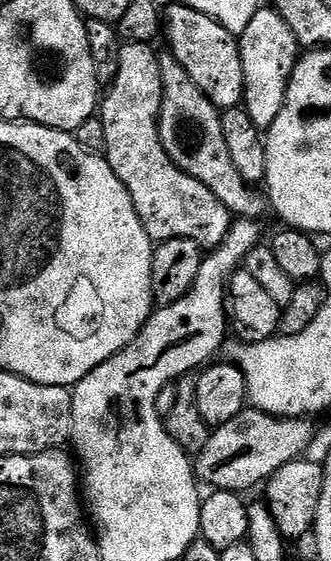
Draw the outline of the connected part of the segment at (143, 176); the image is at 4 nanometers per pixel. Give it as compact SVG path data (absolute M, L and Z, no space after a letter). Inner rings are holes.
M126 42L122 45L119 52L119 70L114 80L107 89L104 91L103 97L99 102L99 117L103 124L103 132L105 133L105 153L104 157L107 159L109 166L115 172L115 176L119 176L119 180L127 188L127 192L131 196L133 201L133 207L135 212L139 216L139 220L143 224L143 228L147 232L147 236L153 243L166 242L167 240L175 240L176 238L186 238L192 242L197 243L202 248L216 248L224 238L229 235L231 229L231 215L229 209L221 203L216 196L211 192L211 188L207 188L199 180L195 180L195 176L187 176L187 172L183 172L176 166L171 160L171 156L167 156L167 152L163 148L161 143L161 137L159 136L159 128L157 127L157 113L161 111L161 101L163 100L163 92L165 91L165 85L161 79L161 59L158 51L153 51L154 47L147 42Z

